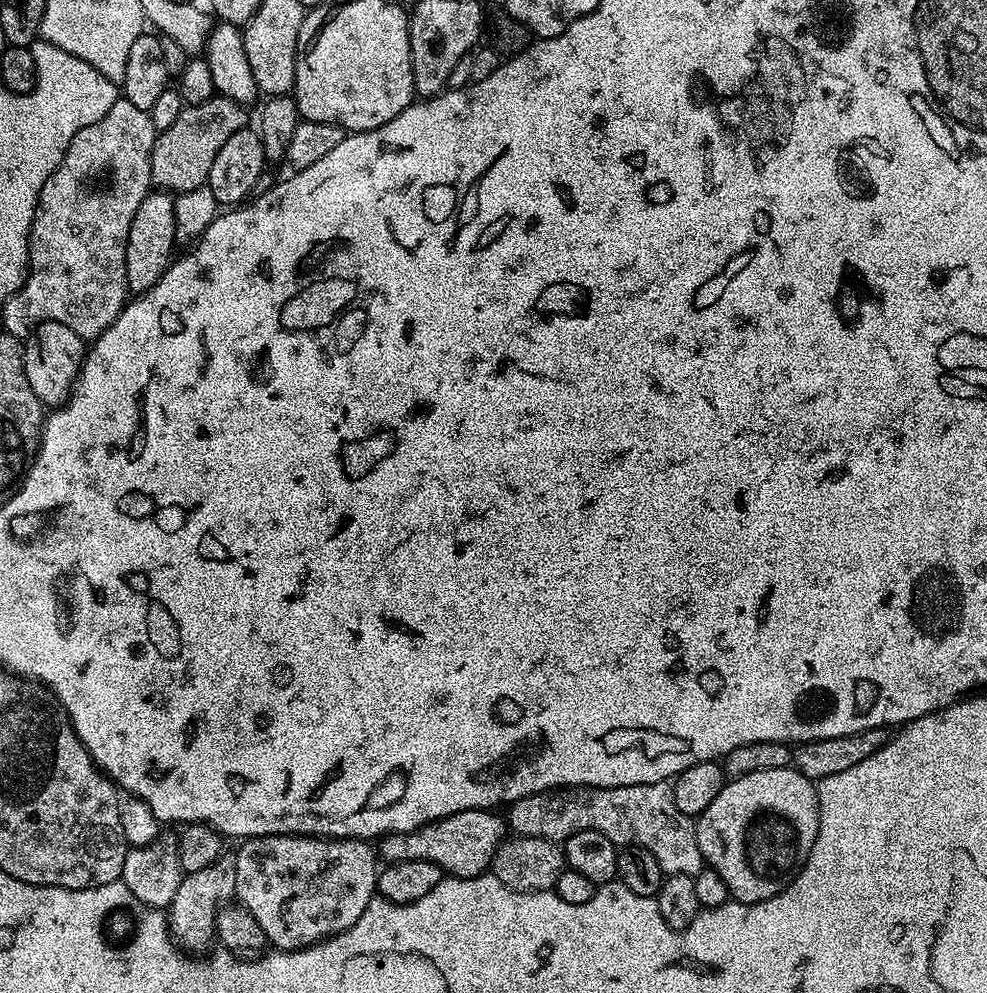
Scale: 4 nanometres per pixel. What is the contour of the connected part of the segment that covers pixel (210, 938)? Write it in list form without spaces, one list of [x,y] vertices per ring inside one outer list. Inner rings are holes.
[[[232,854],[218,857],[213,864],[206,866],[206,870],[189,872],[185,875],[174,894],[170,913],[167,915],[170,931],[175,943],[181,949],[200,954],[213,947],[211,944],[212,942],[214,944],[216,936],[216,919],[221,909],[233,903],[237,882],[236,857]],[[203,948],[208,949],[203,950]]]

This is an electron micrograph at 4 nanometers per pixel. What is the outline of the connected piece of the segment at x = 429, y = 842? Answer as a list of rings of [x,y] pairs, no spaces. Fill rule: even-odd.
[[[486,808],[462,810],[441,820],[423,824],[418,830],[389,832],[378,844],[378,852],[388,864],[411,860],[434,862],[447,875],[458,878],[483,876],[491,869],[498,846],[506,839],[506,820],[503,815]]]

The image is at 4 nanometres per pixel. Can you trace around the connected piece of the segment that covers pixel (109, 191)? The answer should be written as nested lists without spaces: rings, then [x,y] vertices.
[[[123,98],[114,102],[114,106],[110,107],[110,112],[101,121],[95,122],[92,126],[86,126],[85,129],[78,130],[78,134],[74,134],[58,170],[54,170],[54,174],[50,174],[50,178],[46,178],[46,182],[40,191],[38,206],[32,219],[32,229],[28,239],[28,266],[30,271],[27,273],[20,291],[16,292],[2,305],[2,312],[4,312],[3,331],[9,332],[11,336],[24,338],[36,325],[49,320],[50,322],[62,322],[62,326],[70,326],[70,330],[74,330],[74,334],[81,336],[85,342],[92,342],[118,318],[118,314],[124,309],[126,297],[129,295],[128,283],[126,282],[126,238],[130,234],[130,222],[134,222],[134,210],[138,210],[138,206],[142,206],[142,198],[146,198],[153,187],[152,147],[157,135],[151,115],[138,110],[138,106],[134,106],[134,102]]]

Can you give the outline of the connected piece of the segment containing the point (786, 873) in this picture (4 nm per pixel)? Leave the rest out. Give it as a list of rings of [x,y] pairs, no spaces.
[[[792,766],[754,770],[754,774],[729,779],[724,788],[718,790],[718,798],[714,798],[714,802],[710,802],[695,821],[698,850],[702,850],[705,865],[713,868],[718,878],[726,882],[729,897],[743,904],[762,902],[774,898],[796,877],[814,846],[820,825],[816,784]]]

